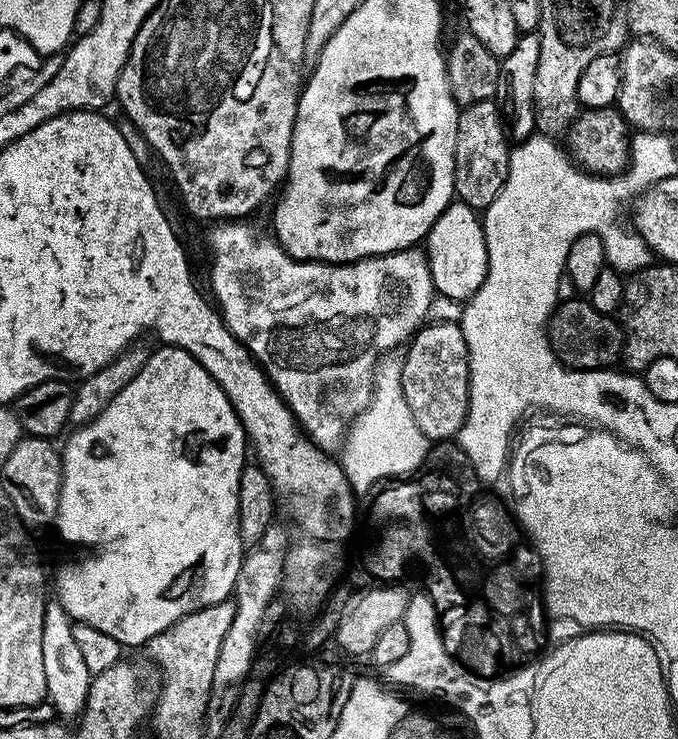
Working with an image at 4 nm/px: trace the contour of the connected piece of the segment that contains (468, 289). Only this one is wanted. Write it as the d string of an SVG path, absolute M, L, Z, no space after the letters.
M456 206L449 207L436 219L426 237L428 269L432 275L432 287L448 300L467 302L479 290L488 273L488 251L483 239L472 240L472 224L467 211L459 212Z

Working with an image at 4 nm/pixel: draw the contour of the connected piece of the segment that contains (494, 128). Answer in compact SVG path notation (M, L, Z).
M495 99L469 104L458 122L456 139L456 196L469 204L469 209L483 210L498 198L508 170L510 140L505 125L498 115Z

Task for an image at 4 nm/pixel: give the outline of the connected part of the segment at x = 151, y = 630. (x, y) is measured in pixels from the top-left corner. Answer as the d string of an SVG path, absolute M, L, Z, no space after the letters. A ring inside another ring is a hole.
M160 346L157 349L157 352L153 351L149 355L138 378L134 378L130 386L123 388L108 403L97 420L77 427L76 433L69 438L68 445L63 445L62 448L64 477L54 528L60 531L61 538L68 543L69 552L64 565L56 572L56 588L60 591L58 603L68 611L75 623L94 626L94 630L110 634L110 638L114 638L122 646L147 645L148 640L162 634L183 616L229 599L235 593L236 579L246 555L238 518L238 486L246 463L244 426L236 417L228 396L220 389L216 379L191 354L184 348L175 346Z

